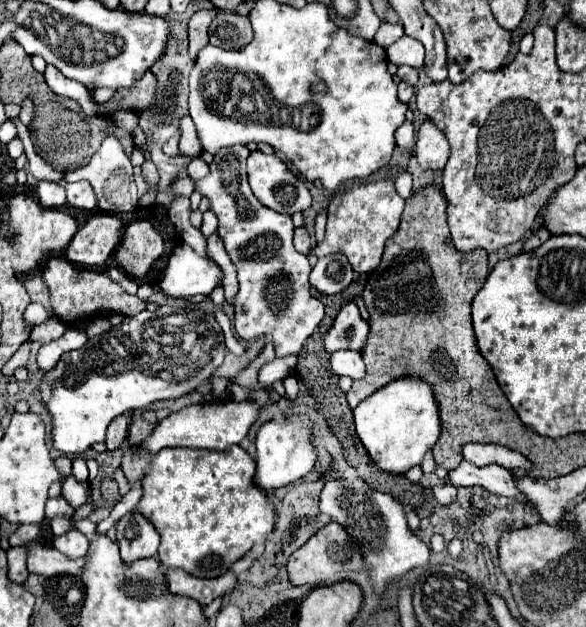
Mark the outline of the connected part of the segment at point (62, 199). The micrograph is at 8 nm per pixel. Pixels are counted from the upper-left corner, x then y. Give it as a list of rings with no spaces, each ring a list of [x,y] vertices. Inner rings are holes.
[[[42,181],[42,183],[38,183],[36,191],[38,191],[38,201],[46,209],[58,209],[58,207],[66,205],[66,191],[58,183]]]

